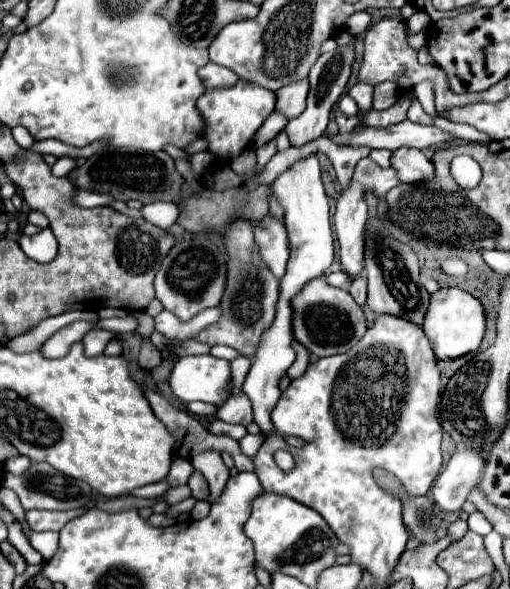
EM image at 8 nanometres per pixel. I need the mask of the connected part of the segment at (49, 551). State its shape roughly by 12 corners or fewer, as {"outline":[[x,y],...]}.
{"outline":[[21,524],[32,546],[50,560],[58,548],[58,532],[32,532]]}

